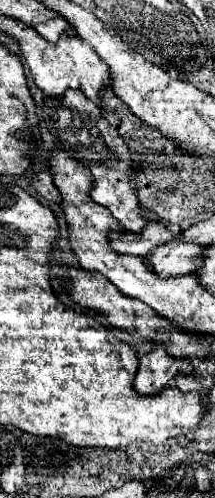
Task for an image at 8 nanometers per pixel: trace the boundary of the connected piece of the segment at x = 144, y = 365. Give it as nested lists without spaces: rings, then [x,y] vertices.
[[[155,348],[139,360],[139,370],[134,380],[135,390],[141,395],[159,394],[168,382],[181,372],[193,368],[189,358],[173,358],[165,348]]]

